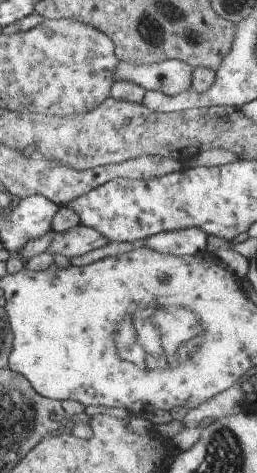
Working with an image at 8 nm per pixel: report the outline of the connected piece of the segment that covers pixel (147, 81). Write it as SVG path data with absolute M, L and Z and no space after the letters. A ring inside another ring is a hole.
M166 59L150 66L117 60L113 82L116 79L132 81L146 91L158 91L173 97L190 87L192 67L177 59Z

